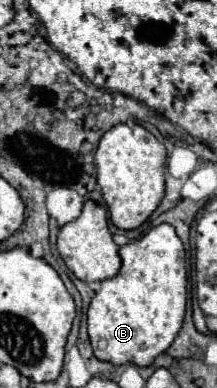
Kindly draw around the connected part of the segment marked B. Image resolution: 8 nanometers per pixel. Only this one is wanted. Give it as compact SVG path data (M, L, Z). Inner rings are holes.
M162 223L150 229L144 237L134 243L120 247L122 267L116 277L102 281L102 289L92 297L88 309L88 335L92 341L94 355L100 361L108 361L114 365L134 363L138 367L150 365L160 353L164 353L172 341L176 339L186 313L186 255L176 229L168 223Z

